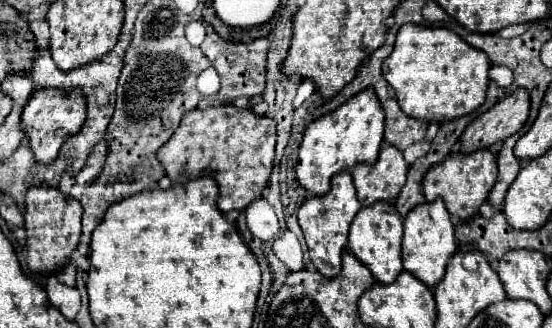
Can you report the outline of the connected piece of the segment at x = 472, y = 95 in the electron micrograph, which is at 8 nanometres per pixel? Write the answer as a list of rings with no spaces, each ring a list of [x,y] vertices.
[[[402,25],[394,51],[382,63],[382,73],[396,93],[400,109],[422,121],[452,121],[474,113],[486,101],[490,61],[486,53],[470,47],[448,29],[432,29],[424,25]]]

